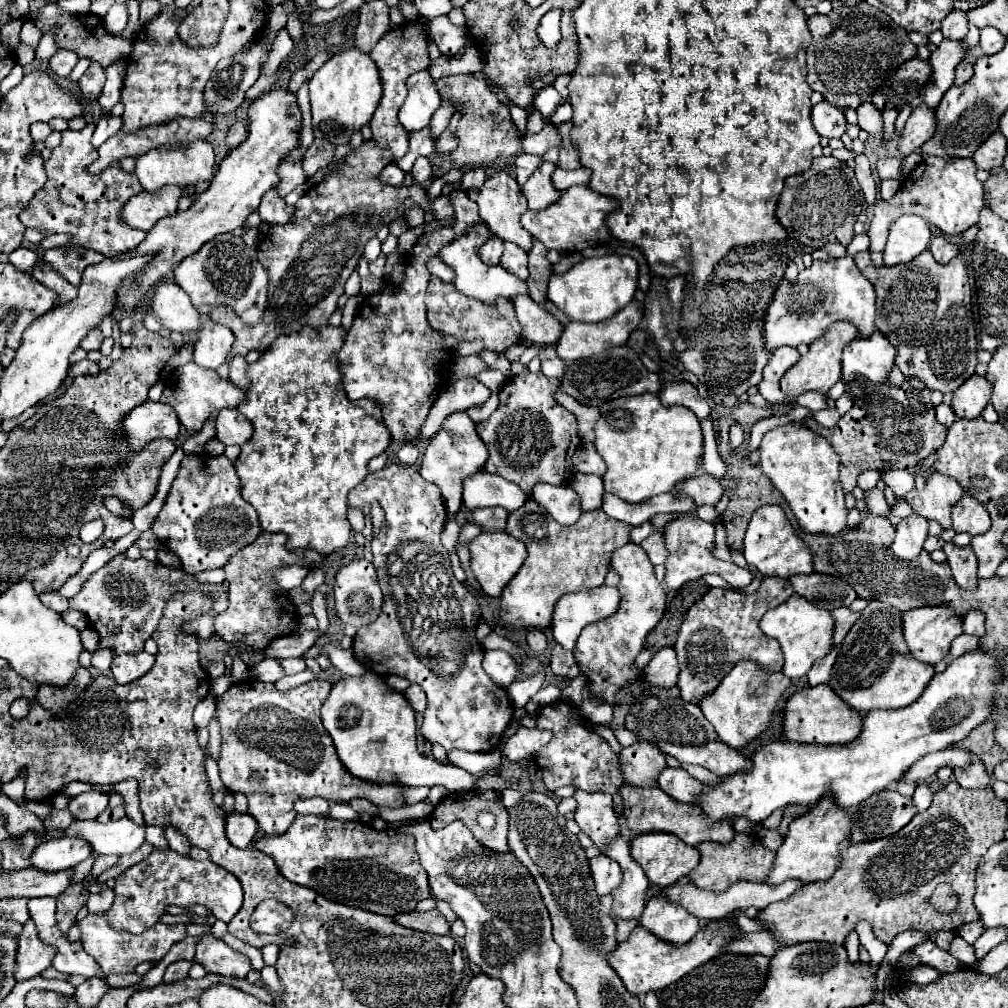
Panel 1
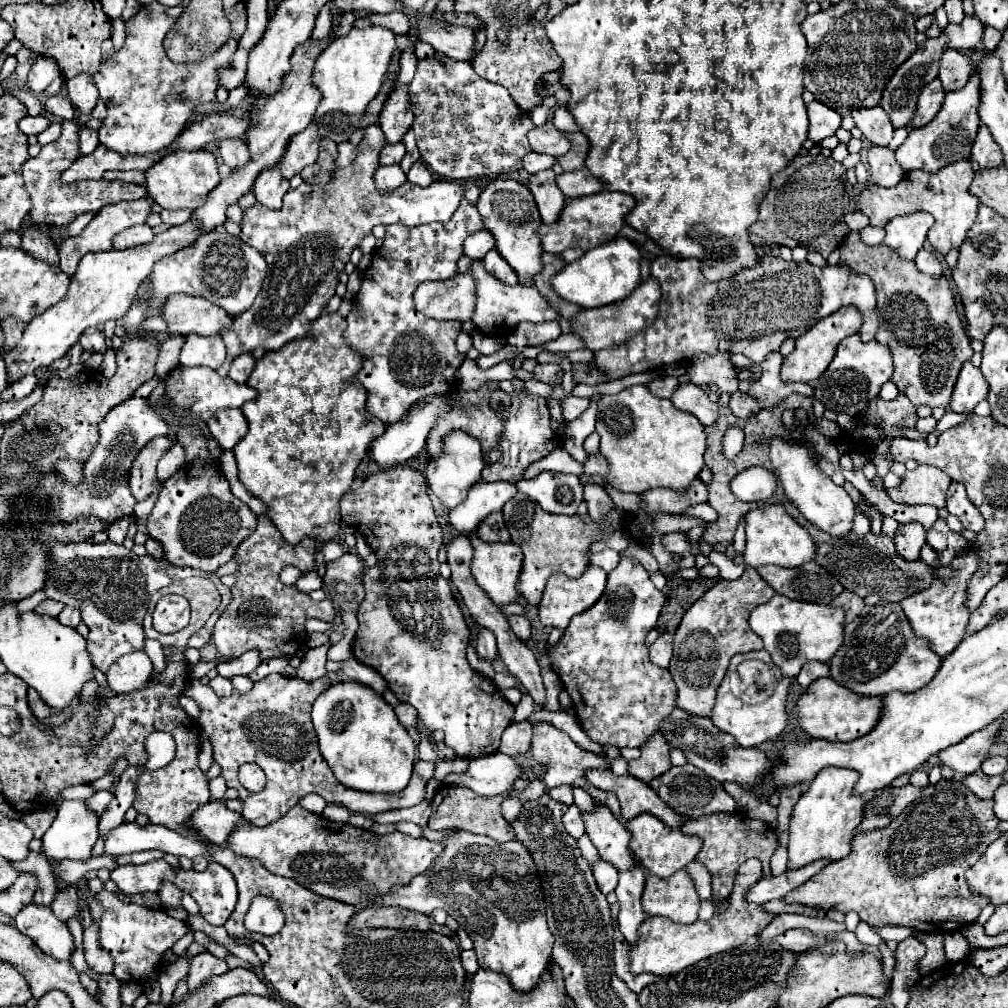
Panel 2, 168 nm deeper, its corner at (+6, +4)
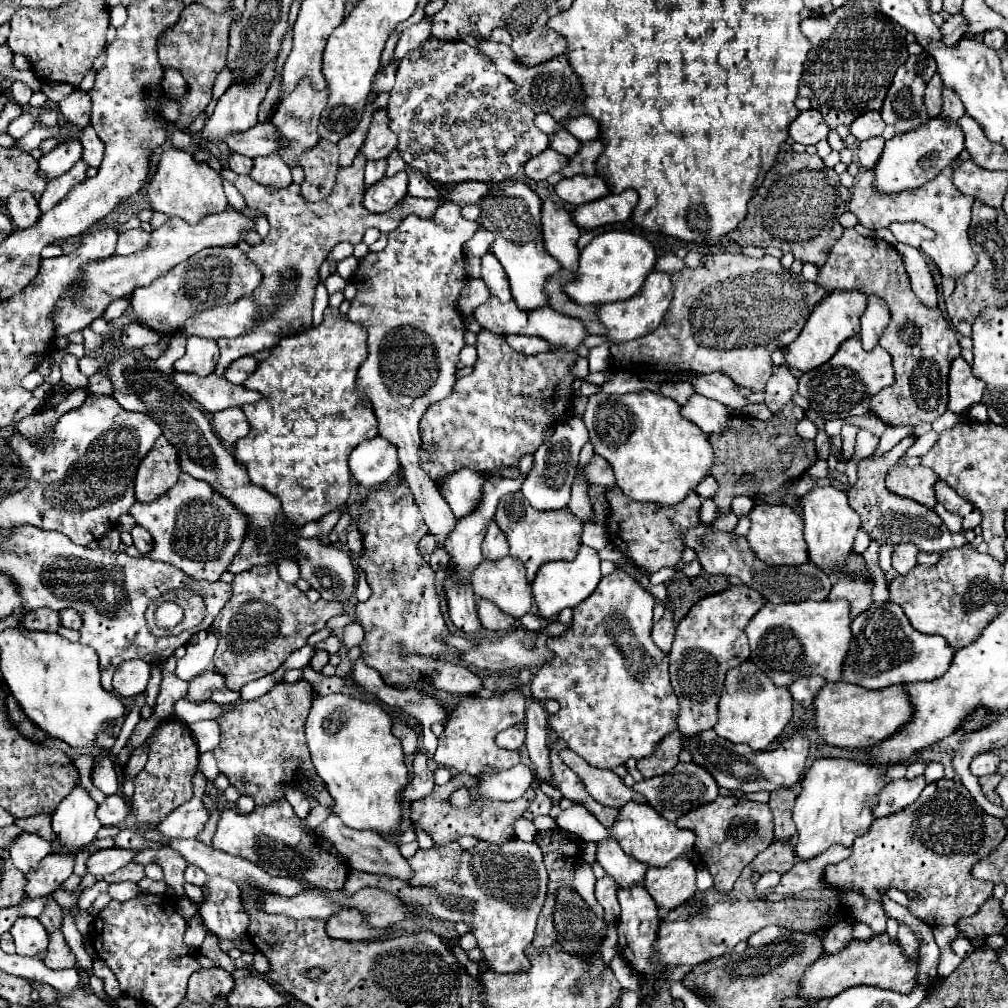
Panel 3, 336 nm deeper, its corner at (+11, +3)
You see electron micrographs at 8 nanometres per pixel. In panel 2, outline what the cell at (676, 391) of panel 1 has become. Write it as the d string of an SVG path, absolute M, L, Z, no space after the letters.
M680 384L678 390L674 390L670 402L678 410L694 414L704 426L716 422L720 406L728 404L726 396L720 396L720 404L718 402L710 402L708 396L706 396L706 392L700 386L696 386L696 384Z

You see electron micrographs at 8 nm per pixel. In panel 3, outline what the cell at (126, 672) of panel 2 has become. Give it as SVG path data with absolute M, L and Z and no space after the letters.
M141 659L125 661L113 675L113 691L121 697L135 697L145 691L149 677L151 677L149 663Z

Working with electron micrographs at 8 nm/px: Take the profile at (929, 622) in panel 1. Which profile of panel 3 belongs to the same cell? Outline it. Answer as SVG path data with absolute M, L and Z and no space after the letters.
M969 543L941 553L935 565L917 565L909 575L897 575L889 583L891 601L901 605L911 625L921 633L941 635L953 649L973 643L985 625L993 621L999 607L1005 605L1003 563L991 555L981 555Z

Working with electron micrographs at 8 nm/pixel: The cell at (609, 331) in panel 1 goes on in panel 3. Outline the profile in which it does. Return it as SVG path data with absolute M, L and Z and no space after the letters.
M653 271L653 275L649 275L649 279L645 281L645 287L637 295L633 295L633 299L627 299L625 303L609 303L609 305L601 307L601 311L597 315L599 315L599 321L607 327L605 337L609 341L631 341L631 339L651 333L663 321L663 315L665 315L671 299L673 299L671 275Z

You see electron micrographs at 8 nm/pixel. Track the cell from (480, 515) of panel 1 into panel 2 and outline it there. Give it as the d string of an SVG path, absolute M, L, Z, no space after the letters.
M502 512L490 514L482 526L478 526L478 536L486 542L510 542L510 534L502 520Z

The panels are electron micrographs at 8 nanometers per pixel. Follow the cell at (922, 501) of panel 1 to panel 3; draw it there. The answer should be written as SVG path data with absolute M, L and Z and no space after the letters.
M899 463L889 469L885 479L887 479L887 489L901 497L913 499L925 507L933 507L937 503L935 491L933 491L937 475L929 467L923 467L923 465L907 467Z

